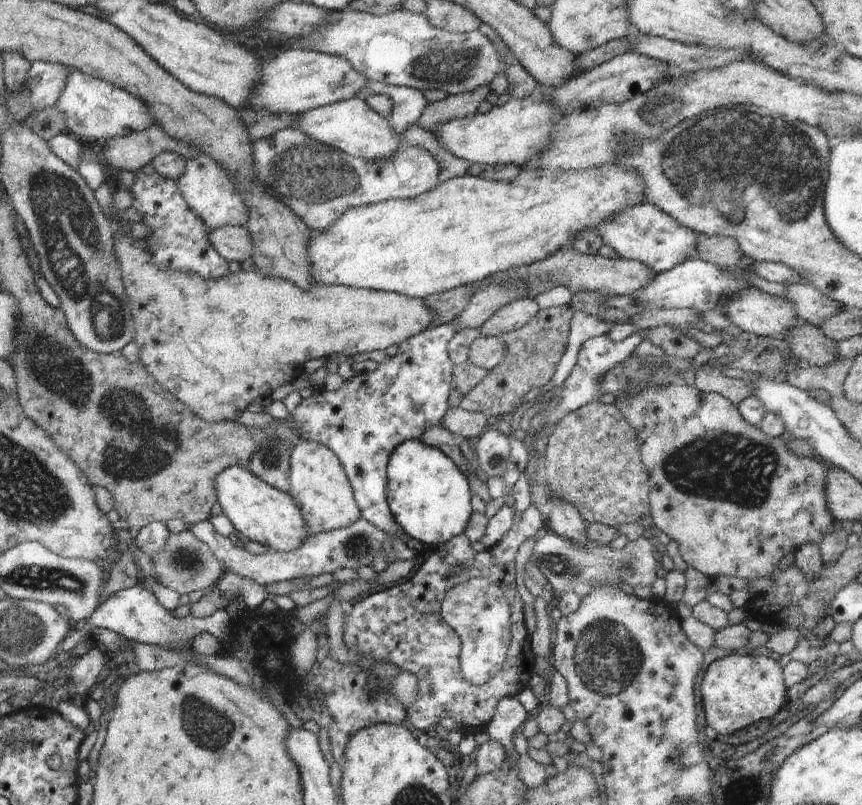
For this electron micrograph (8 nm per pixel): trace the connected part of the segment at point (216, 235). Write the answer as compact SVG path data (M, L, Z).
M224 225L209 232L212 248L228 262L242 263L251 258L253 242L246 227Z

